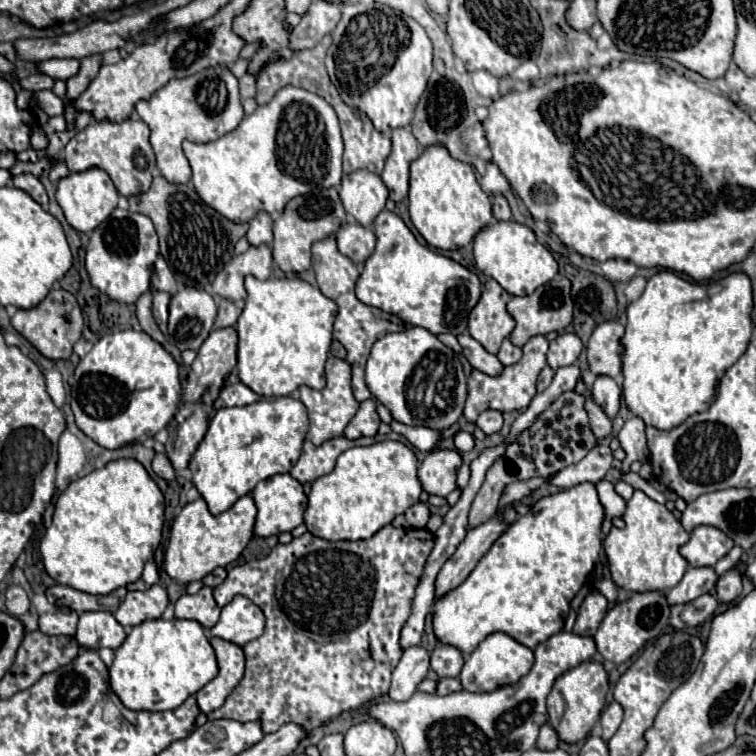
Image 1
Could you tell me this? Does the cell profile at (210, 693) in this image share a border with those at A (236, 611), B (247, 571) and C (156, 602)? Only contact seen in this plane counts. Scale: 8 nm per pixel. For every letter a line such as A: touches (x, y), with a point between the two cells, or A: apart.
A: touches (227, 640)
B: touches (236, 684)
C: apart

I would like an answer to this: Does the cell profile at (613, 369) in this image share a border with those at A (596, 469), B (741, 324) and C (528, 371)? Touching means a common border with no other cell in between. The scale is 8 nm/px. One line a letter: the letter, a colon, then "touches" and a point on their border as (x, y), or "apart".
A: apart
B: touches (622, 350)
C: apart

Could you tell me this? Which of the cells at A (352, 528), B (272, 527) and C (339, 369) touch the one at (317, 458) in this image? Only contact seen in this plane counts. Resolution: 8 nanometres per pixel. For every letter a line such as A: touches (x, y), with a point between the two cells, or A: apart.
A: touches (339, 455)
B: touches (295, 478)
C: touches (324, 442)

